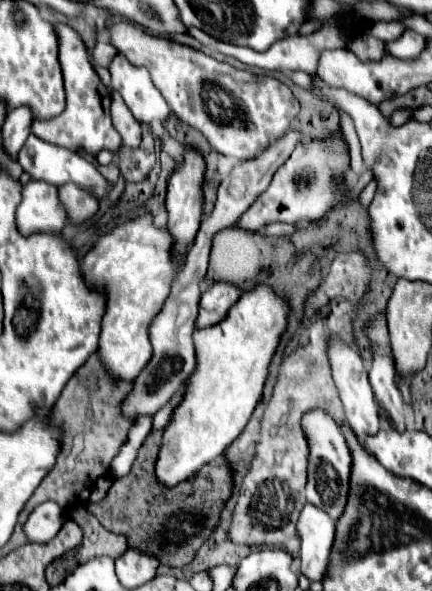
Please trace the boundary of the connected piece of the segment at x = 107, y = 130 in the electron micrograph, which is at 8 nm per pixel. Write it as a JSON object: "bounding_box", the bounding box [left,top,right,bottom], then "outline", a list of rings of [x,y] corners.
{"bounding_box":[31,23,123,155],"outline":[[[55,23],[55,33],[59,41],[59,63],[61,63],[63,79],[65,79],[67,107],[61,115],[53,119],[33,121],[31,125],[33,135],[37,135],[39,139],[45,139],[47,143],[65,147],[65,149],[85,149],[85,153],[91,153],[91,155],[97,155],[103,149],[117,153],[123,141],[111,123],[109,111],[103,107],[103,95],[107,93],[107,87],[101,85],[101,79],[95,71],[95,65],[91,63],[93,59],[87,51],[85,41],[73,27],[65,23]]]}

